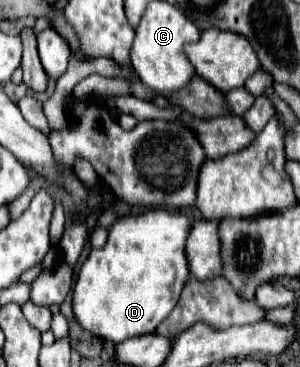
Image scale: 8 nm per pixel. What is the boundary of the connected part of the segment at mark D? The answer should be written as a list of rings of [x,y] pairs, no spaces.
[[[150,210],[140,216],[126,216],[112,224],[108,232],[108,242],[100,250],[92,250],[88,260],[78,272],[78,280],[72,296],[74,322],[80,324],[86,332],[110,340],[114,344],[150,334],[156,326],[172,312],[176,306],[184,282],[188,280],[188,262],[184,258],[184,242],[190,230],[190,220],[184,214],[172,214],[168,210]]]

